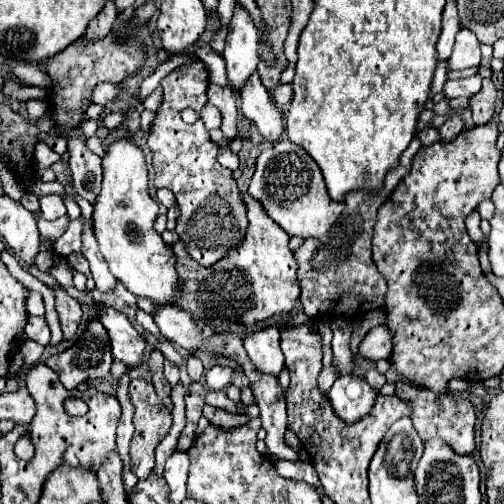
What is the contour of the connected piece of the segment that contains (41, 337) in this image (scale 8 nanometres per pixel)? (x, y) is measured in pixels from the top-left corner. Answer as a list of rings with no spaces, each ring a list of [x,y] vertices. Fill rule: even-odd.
[[[29,317],[27,321],[27,327],[25,327],[25,335],[41,345],[47,345],[49,343],[49,337],[51,337],[51,331],[45,323],[43,317]]]

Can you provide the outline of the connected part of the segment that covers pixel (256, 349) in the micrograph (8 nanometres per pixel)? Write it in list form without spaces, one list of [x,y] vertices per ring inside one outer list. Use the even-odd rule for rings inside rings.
[[[267,327],[261,331],[255,331],[243,339],[247,355],[251,357],[253,365],[261,373],[279,375],[283,369],[283,353],[279,347],[279,329]]]

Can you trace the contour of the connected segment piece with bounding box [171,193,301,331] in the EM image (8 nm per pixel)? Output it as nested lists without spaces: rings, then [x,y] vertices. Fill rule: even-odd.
[[[249,193],[243,195],[243,201],[247,207],[249,227],[239,249],[233,249],[211,267],[199,265],[187,249],[183,249],[181,241],[171,245],[171,249],[177,255],[177,271],[183,279],[181,297],[177,301],[179,307],[189,311],[195,321],[213,321],[215,317],[229,321],[235,319],[243,323],[245,329],[253,331],[255,321],[263,321],[279,313],[291,313],[301,291],[297,281],[297,261],[289,249],[289,233],[275,225],[275,221],[267,217],[263,205],[259,205],[259,201],[255,201]]]

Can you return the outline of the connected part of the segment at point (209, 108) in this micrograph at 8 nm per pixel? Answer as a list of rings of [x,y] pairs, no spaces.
[[[207,102],[201,110],[200,116],[201,121],[203,121],[203,124],[208,131],[220,128],[222,120],[221,113],[209,102]]]

